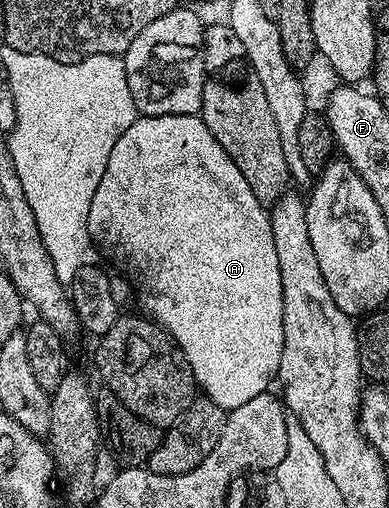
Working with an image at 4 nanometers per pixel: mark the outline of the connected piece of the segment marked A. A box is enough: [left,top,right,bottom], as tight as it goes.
[87,114,283,412]

